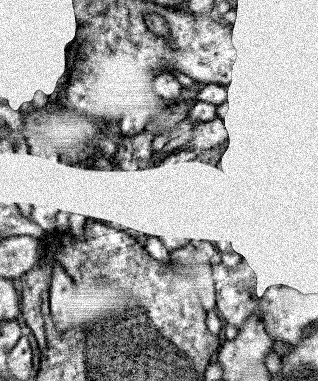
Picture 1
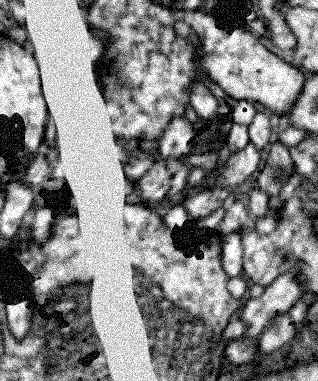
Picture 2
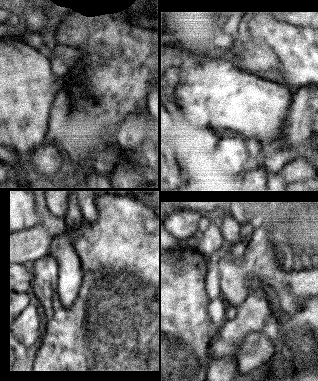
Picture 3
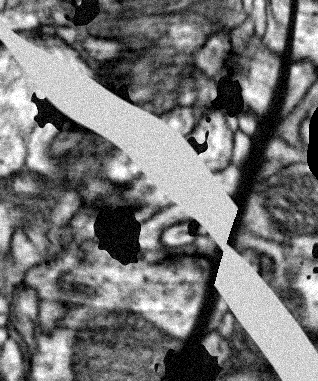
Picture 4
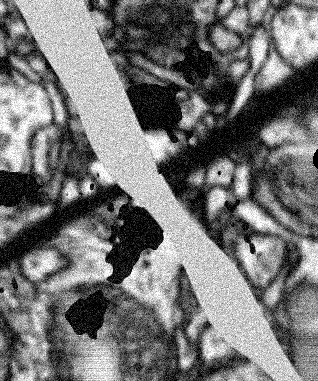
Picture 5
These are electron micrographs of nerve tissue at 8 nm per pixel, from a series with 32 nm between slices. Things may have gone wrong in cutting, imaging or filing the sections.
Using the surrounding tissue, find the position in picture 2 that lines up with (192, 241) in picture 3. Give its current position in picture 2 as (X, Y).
(208, 221)

